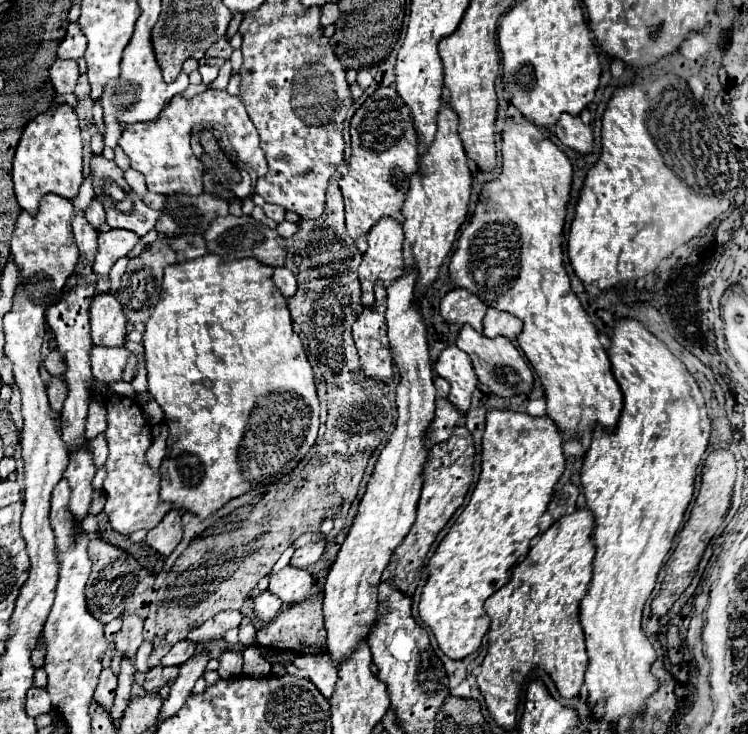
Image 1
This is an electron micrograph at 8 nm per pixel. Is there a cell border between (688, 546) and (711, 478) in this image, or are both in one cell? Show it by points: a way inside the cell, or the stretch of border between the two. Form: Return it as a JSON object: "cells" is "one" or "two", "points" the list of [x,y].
{"cells":"one","points":[[704,524]]}

